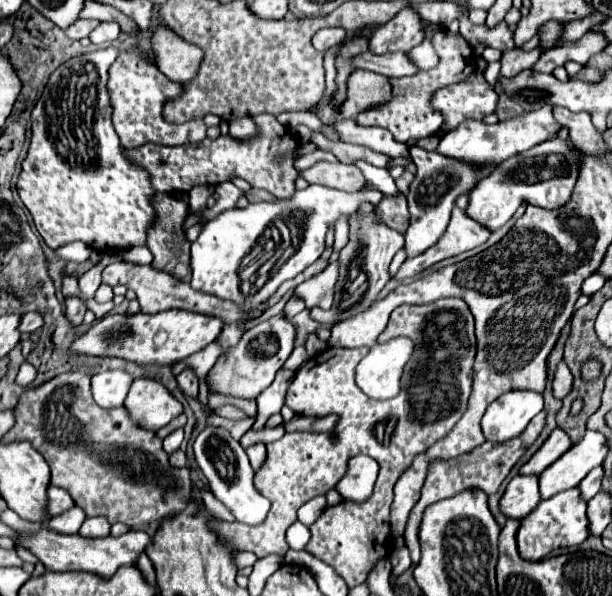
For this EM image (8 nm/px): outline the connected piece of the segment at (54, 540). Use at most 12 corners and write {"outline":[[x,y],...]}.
{"outline":[[143,530],[83,538],[21,532],[53,572],[79,570],[109,580],[137,566],[153,538]]}

